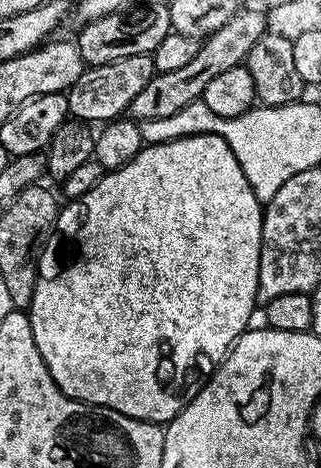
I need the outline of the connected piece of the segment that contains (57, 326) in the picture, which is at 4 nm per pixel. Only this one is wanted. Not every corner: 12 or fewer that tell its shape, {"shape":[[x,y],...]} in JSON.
{"shape":[[216,134],[59,211],[32,338],[163,426],[259,303],[263,201]]}

